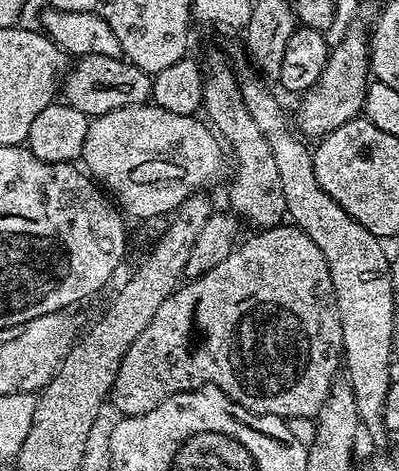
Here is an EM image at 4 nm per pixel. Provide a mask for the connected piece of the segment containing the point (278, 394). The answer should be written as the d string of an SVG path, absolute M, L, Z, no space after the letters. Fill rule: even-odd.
M281 222L274 228L265 228L257 231L248 241L237 243L230 255L222 258L214 270L206 270L206 274L197 280L188 280L183 286L176 289L158 306L158 314L150 318L150 326L134 338L130 350L122 358L122 366L116 375L116 381L110 393L110 404L124 416L146 414L146 410L154 410L158 402L170 398L179 392L191 392L194 388L203 388L205 384L214 384L234 402L238 402L246 410L259 416L278 416L288 421L292 418L315 418L328 397L328 391L337 379L336 371L341 371L344 347L342 346L342 322L340 311L336 305L334 286L330 282L330 270L326 266L326 258L322 258L322 250L310 242L310 238L301 228L291 222Z

